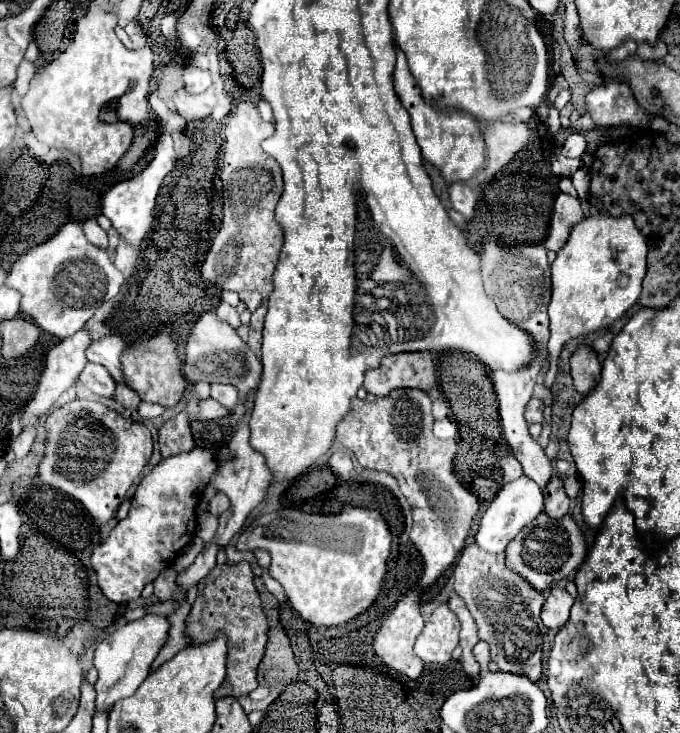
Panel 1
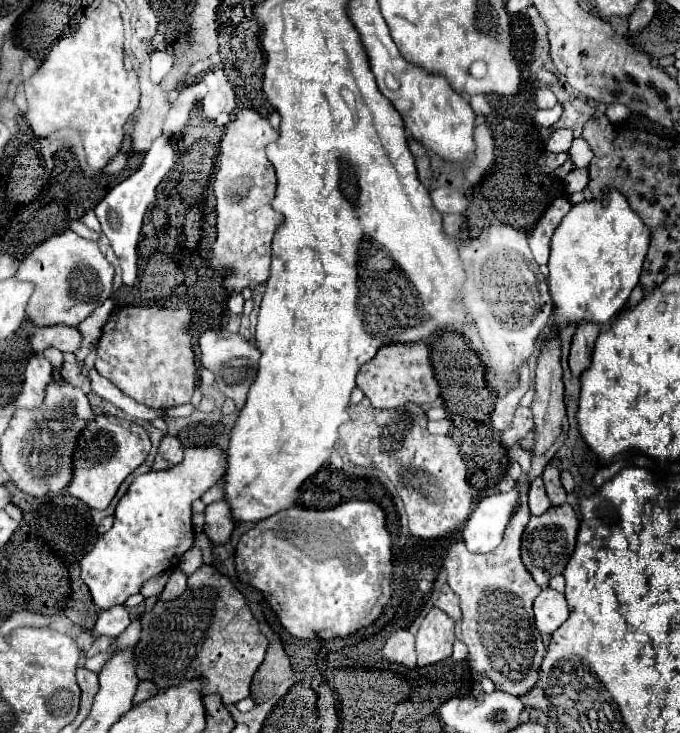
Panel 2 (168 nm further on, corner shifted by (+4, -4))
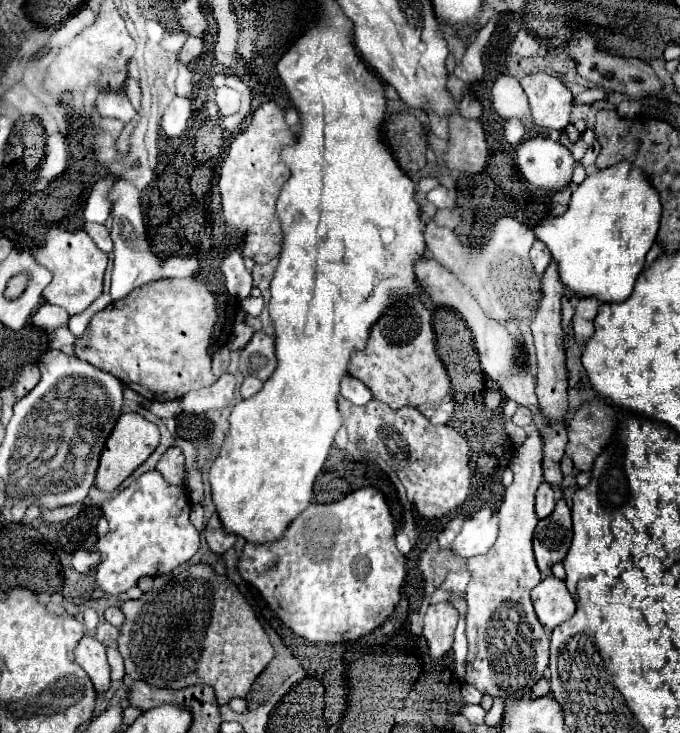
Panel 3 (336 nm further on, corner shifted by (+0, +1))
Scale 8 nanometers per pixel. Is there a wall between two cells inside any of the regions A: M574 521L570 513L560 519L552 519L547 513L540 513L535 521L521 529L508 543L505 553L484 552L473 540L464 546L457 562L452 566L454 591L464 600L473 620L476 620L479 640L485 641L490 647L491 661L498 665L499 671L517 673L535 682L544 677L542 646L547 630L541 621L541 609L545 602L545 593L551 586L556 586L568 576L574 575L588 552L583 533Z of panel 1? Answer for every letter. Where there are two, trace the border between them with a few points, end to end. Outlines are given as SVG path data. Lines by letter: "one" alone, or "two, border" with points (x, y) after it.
A: two, border (505, 553), (504, 563), (506, 566), (519, 574), (535, 590), (544, 593)

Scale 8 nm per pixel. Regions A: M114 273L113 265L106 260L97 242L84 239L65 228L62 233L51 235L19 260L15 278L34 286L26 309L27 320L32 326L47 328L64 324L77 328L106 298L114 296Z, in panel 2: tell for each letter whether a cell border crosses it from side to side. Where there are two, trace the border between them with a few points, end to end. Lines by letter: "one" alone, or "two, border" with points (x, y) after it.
A: one

